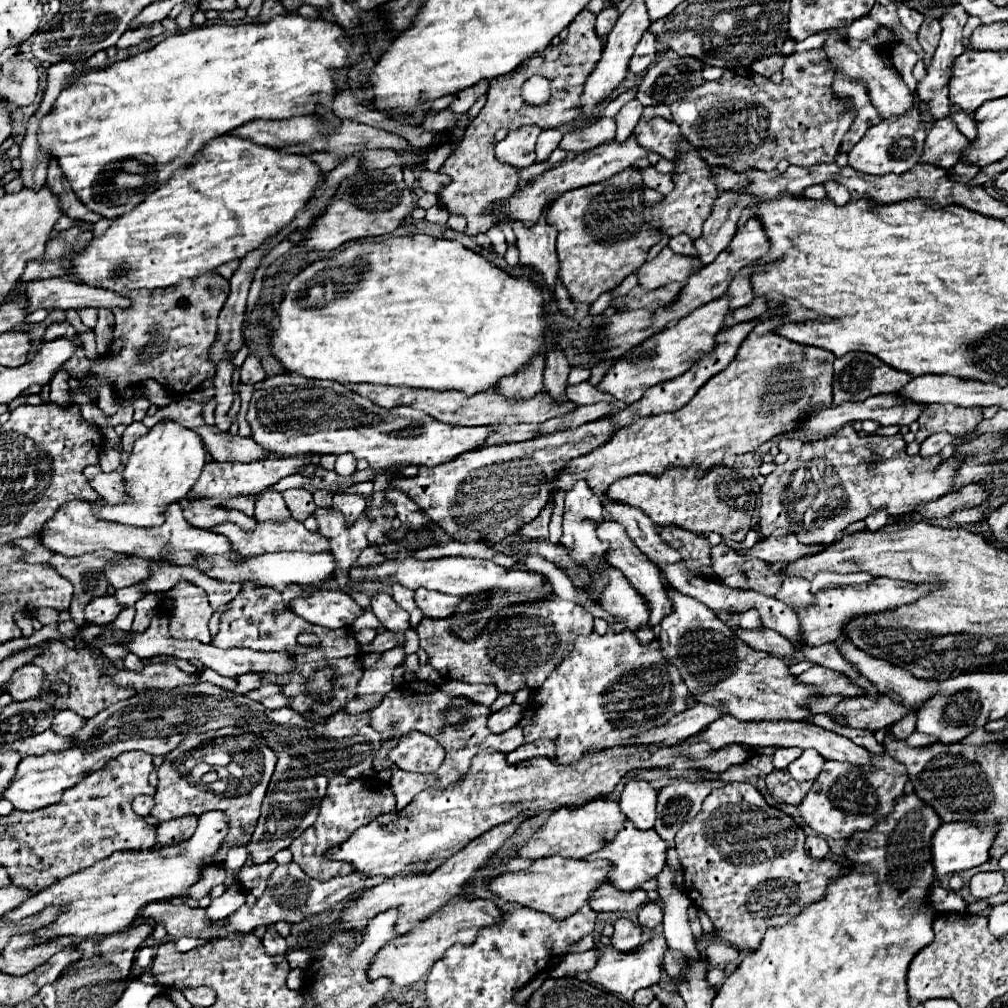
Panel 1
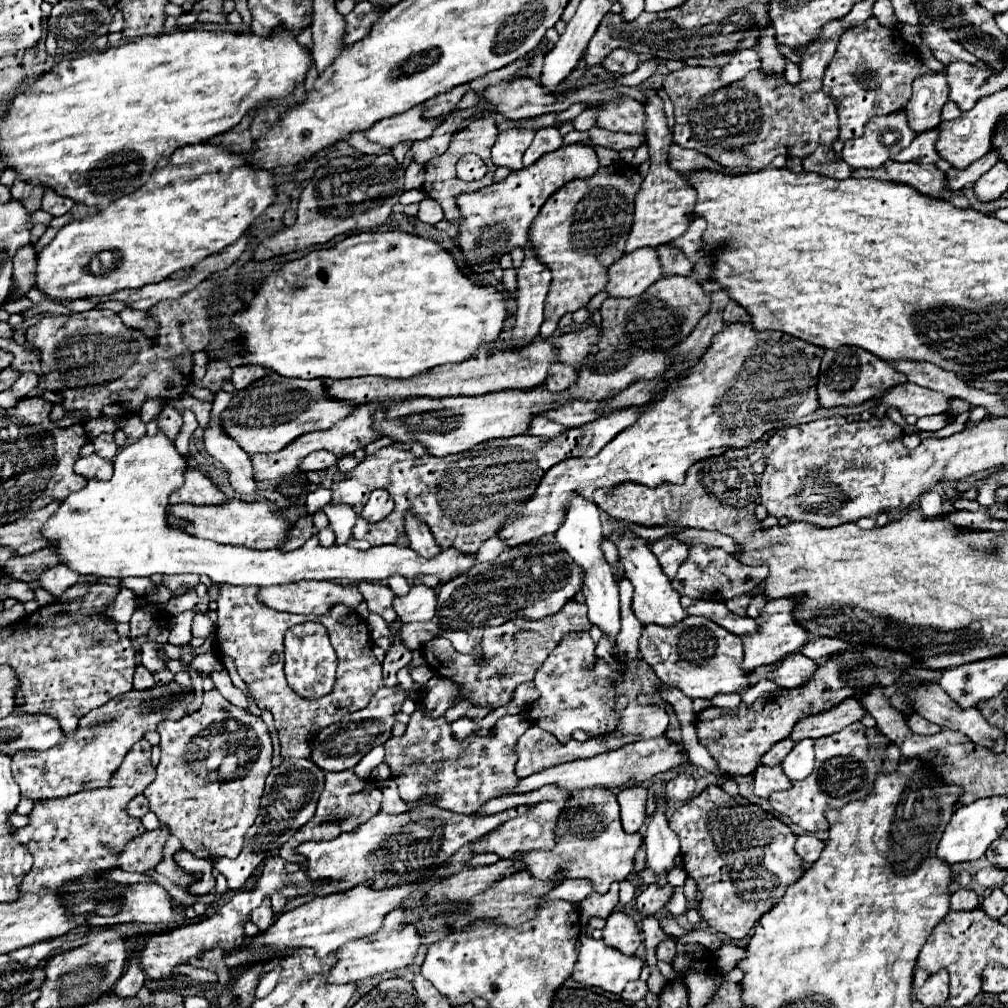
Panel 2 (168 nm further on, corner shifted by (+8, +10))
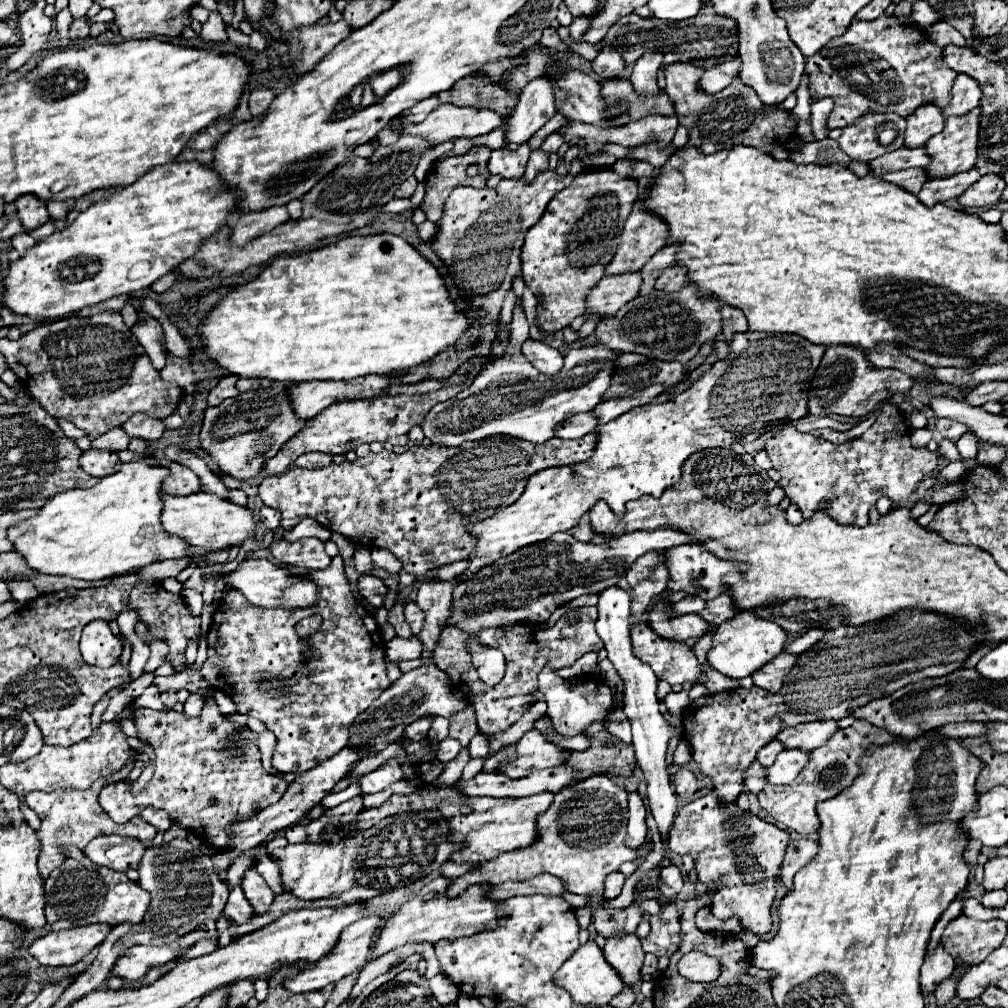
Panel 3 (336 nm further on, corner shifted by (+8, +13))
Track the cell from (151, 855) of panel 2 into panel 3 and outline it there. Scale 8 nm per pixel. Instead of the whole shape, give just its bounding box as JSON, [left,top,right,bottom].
[83,836,145,872]

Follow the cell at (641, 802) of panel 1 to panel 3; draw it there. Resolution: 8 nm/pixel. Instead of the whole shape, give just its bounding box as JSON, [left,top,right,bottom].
[625,792,647,848]

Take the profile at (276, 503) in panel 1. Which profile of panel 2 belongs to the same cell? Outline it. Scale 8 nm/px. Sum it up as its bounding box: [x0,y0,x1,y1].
[203,391,255,495]

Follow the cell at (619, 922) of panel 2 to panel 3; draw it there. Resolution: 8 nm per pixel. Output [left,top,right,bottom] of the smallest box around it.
[603,934,643,986]

